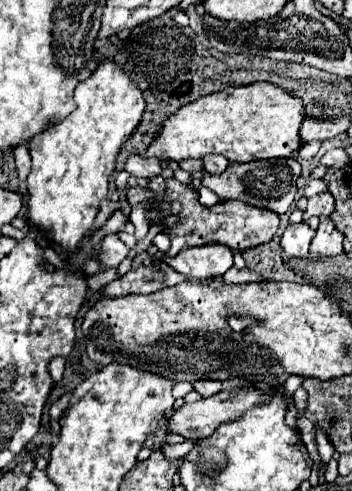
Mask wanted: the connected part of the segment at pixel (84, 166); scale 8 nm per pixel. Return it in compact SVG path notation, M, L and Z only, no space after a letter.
M100 62L90 78L76 86L74 94L76 108L64 120L48 124L48 128L36 134L28 146L32 156L32 172L26 178L28 186L28 222L38 230L52 236L54 242L62 246L62 252L70 256L76 250L76 244L90 232L90 226L98 214L98 202L108 194L108 174L112 174L116 156L122 144L130 138L136 126L142 120L146 102L140 88L132 84L126 72L114 62Z

